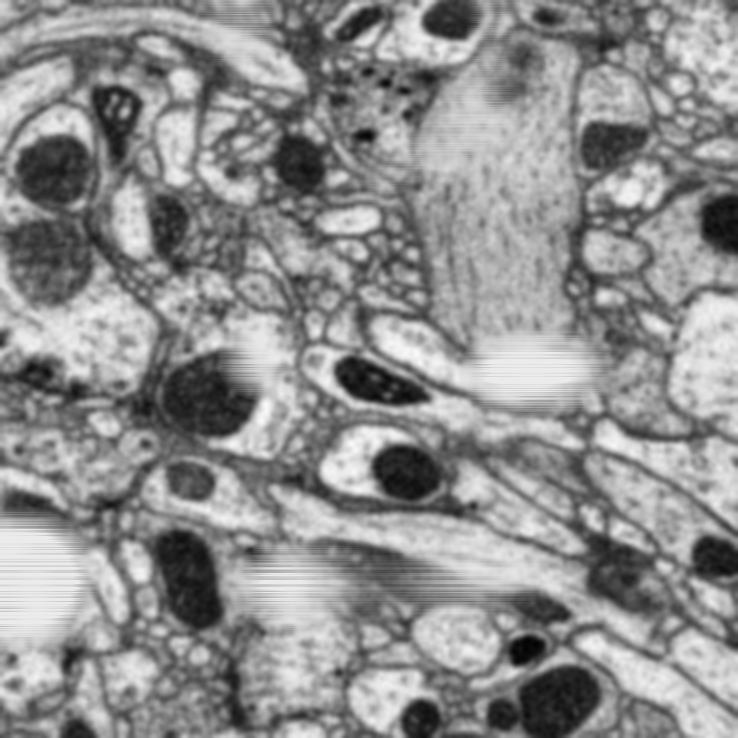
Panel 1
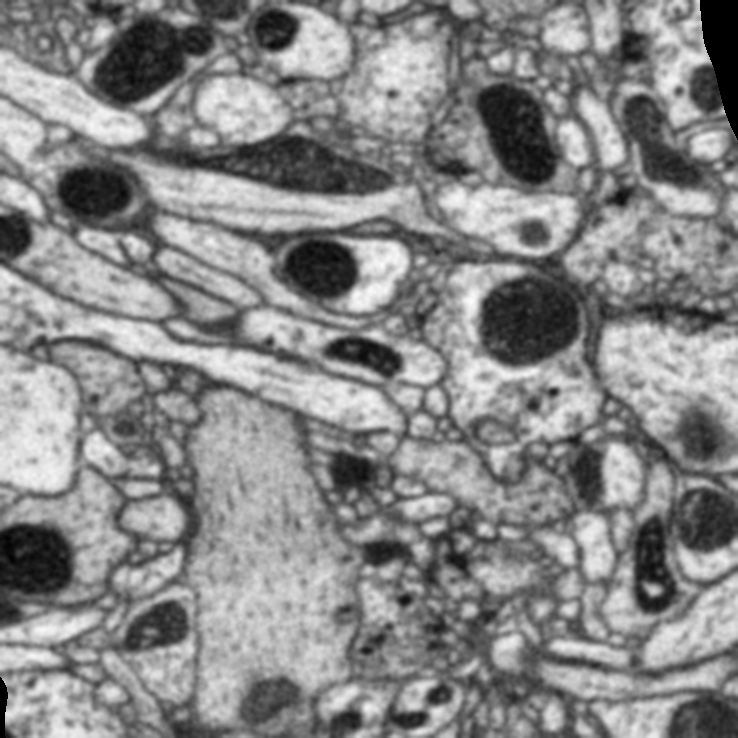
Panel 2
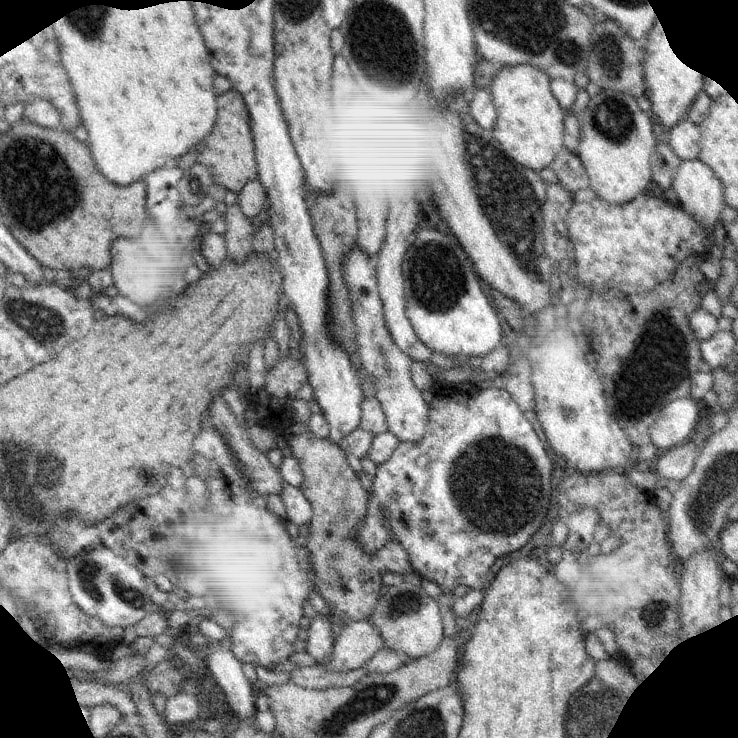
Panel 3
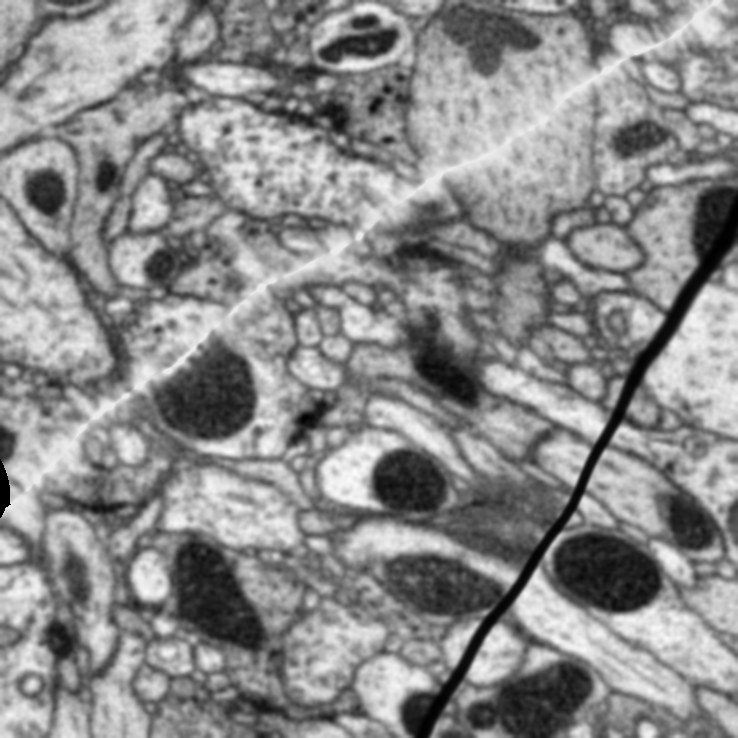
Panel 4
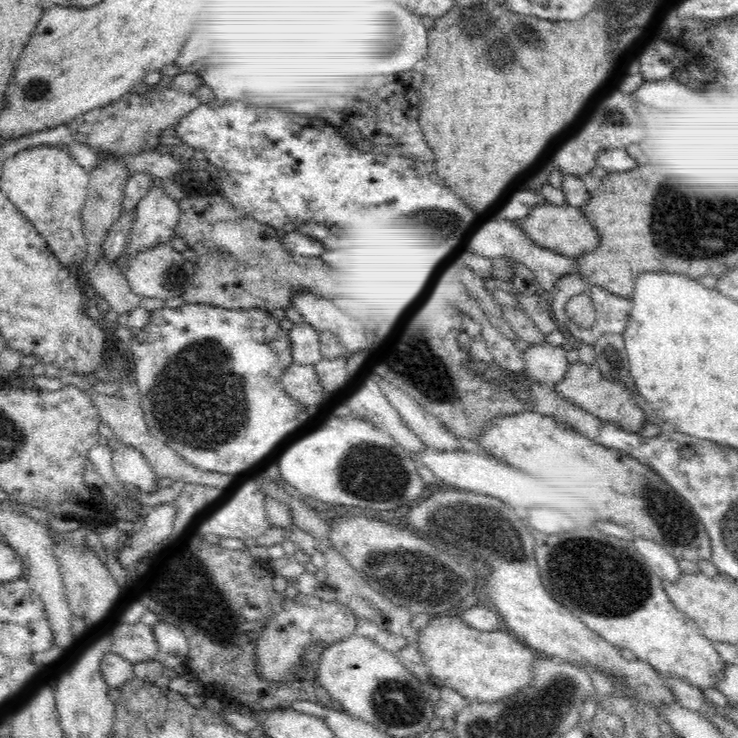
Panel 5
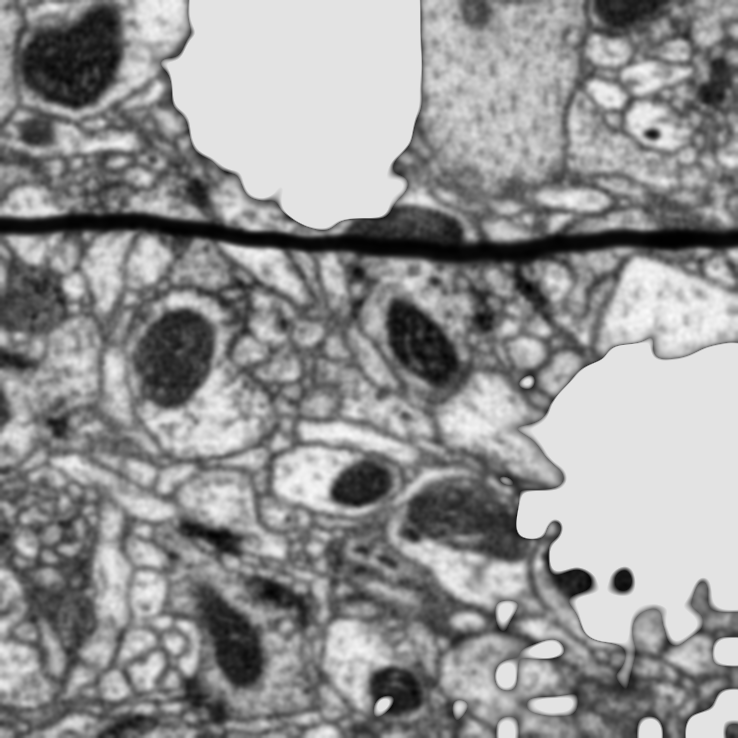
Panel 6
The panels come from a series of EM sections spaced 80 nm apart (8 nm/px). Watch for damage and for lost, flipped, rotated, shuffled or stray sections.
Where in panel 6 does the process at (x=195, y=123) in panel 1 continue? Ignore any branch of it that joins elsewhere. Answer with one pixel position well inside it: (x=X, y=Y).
(x=103, y=264)

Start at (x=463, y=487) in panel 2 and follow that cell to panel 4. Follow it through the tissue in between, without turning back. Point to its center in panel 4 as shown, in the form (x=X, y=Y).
(x=227, y=250)

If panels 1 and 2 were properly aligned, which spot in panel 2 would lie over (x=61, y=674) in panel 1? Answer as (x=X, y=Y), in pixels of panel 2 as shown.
(x=633, y=26)

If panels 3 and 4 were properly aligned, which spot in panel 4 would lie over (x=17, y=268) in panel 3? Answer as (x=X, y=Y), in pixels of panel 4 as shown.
(x=687, y=160)

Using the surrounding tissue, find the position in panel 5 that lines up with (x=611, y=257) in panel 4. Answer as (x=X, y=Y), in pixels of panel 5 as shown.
(x=577, y=241)

